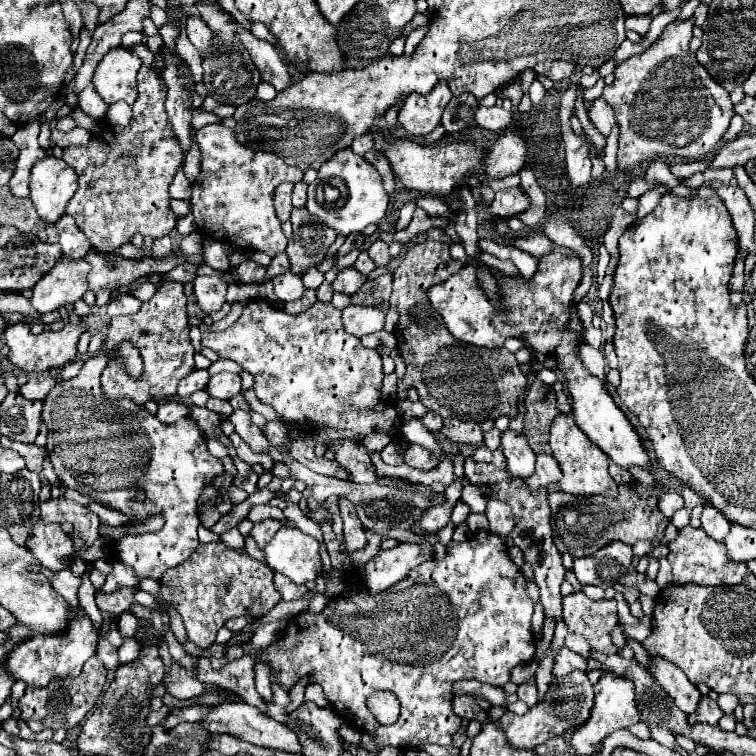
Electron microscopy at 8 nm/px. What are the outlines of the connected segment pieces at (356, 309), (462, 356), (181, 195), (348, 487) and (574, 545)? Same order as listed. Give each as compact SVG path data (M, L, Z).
M348 306L342 310L342 320L346 332L350 332L356 338L362 338L366 334L380 332L384 328L384 312L370 306Z
M420 242L414 244L394 270L394 290L390 296L390 308L398 310L400 322L394 330L400 356L406 364L406 376L398 382L398 400L406 400L408 388L416 388L420 402L440 414L442 418L462 418L482 422L484 416L510 416L518 414L518 398L526 392L526 376L520 370L518 360L506 348L486 350L454 340L444 328L444 322L432 308L428 308L426 290L448 276L460 272L462 264L450 258L448 244Z
M180 170L178 174L176 174L176 180L172 182L172 188L170 188L170 196L172 198L178 198L178 200L190 200L190 182L186 180L186 176L184 176L184 172Z
M288 462L288 470L290 470L290 476L294 480L302 480L308 488L312 488L312 494L314 494L314 498L320 504L323 504L328 496L331 495L350 498L352 504L356 506L358 518L364 524L364 530L374 532L374 534L386 534L394 524L402 524L406 528L412 528L416 524L416 520L422 516L422 512L432 506L432 500L428 496L416 494L412 490L402 490L402 488L386 486L386 484L378 484L378 482L372 482L372 484L356 484L356 482L352 482L351 480L326 478L326 476L314 474L312 470L308 470L308 468L300 466L300 464L292 464L292 462Z
M622 484L618 498L610 500L604 496L574 496L566 492L552 492L552 530L554 544L560 554L570 554L572 558L592 556L596 550L606 544L620 540L624 544L634 546L638 540L660 540L670 522L660 510L658 500L662 496L662 486L646 486L646 484Z

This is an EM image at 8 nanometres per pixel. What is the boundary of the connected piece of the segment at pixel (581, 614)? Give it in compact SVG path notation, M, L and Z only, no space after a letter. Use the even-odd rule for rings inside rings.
M574 592L564 596L562 612L570 632L586 636L598 652L616 654L618 648L610 640L610 630L618 624L614 600L590 600L582 592Z

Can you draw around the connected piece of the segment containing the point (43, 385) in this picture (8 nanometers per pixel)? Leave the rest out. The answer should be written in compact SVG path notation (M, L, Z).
M38 374L38 376L32 376L28 380L28 384L24 384L20 388L20 394L26 398L26 400L44 400L46 394L50 392L50 388L56 384L56 380L44 376L44 374Z

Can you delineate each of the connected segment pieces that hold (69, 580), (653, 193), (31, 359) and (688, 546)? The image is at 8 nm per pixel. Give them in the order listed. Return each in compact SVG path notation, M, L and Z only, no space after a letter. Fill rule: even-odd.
M32 566L30 572L40 572L40 574L44 574L44 576L50 580L52 588L54 588L70 606L72 606L72 604L78 604L78 596L76 596L76 594L78 594L78 588L80 588L82 578L74 576L68 568L64 568L64 570L60 570L60 572L52 572L52 570L42 568L42 566Z
M660 186L660 188L654 188L650 192L646 192L644 196L638 198L638 210L636 210L636 216L638 218L644 218L646 214L650 214L654 210L654 206L658 204L658 200L666 194L666 186Z
M20 322L20 324L14 324L10 328L4 330L4 338L6 338L6 346L10 348L10 356L8 360L26 370L26 372L44 372L44 370L50 370L50 368L62 368L64 364L72 362L76 358L76 344L80 340L80 336L88 330L86 322L80 322L80 324L72 324L68 322L62 330L58 332L40 332L40 334L32 334L30 326L26 322Z
M686 526L678 532L678 538L668 544L670 554L668 562L672 564L672 574L674 574L674 584L700 584L700 586L732 586L732 584L742 584L750 570L746 564L736 564L728 560L726 548L722 542L712 540L702 528L692 528Z

